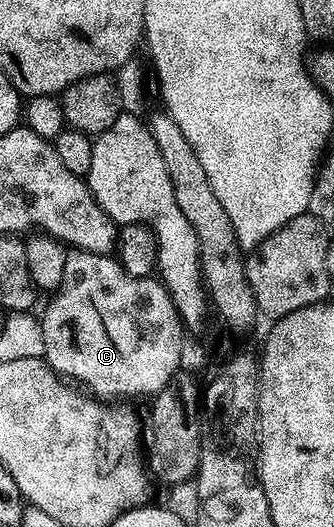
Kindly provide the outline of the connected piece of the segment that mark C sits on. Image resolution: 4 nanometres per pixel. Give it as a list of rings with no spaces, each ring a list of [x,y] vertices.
[[[74,249],[66,254],[62,278],[52,296],[40,320],[44,360],[55,373],[83,381],[78,383],[104,399],[153,395],[173,382],[174,372],[180,369],[184,326],[161,280],[128,275],[118,260],[105,253]]]

